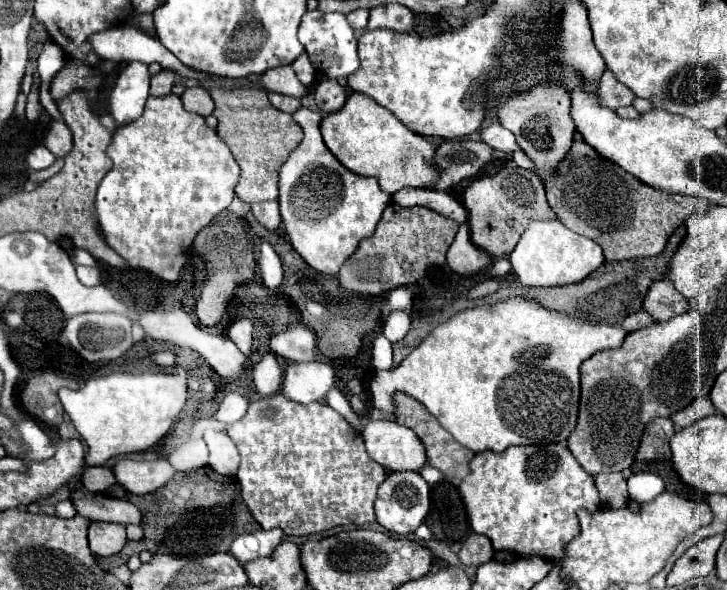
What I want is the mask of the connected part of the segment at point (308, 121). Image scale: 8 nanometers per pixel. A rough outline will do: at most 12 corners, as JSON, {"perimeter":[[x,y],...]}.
{"perimeter":[[322,114],[280,170],[280,214],[302,260],[336,276],[392,196],[346,170]]}

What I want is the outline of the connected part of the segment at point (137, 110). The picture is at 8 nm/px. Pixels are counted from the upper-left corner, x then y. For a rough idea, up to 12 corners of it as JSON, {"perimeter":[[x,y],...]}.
{"perimeter":[[128,66],[110,92],[110,114],[118,126],[140,118],[146,82],[134,82]]}

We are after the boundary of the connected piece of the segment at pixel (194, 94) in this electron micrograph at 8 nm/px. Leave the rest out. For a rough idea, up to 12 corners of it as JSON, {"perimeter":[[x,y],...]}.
{"perimeter":[[186,88],[182,102],[188,112],[204,118],[214,112],[206,88]]}

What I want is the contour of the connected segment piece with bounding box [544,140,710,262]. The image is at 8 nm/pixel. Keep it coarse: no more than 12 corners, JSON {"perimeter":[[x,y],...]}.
{"perimeter":[[582,140],[548,204],[606,262],[658,256],[708,200],[640,182]]}

